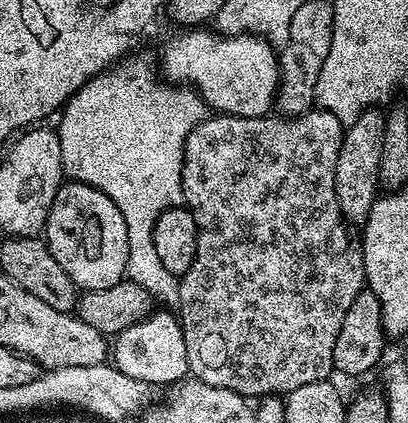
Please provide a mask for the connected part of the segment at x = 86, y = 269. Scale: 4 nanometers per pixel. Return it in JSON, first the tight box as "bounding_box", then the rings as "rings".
{"bounding_box":[43,180,128,292],"rings":[[[81,180],[61,183],[44,224],[43,239],[48,245],[54,262],[70,274],[77,289],[84,292],[106,290],[119,280],[125,279],[128,271],[128,239],[122,210],[102,190]]]}

